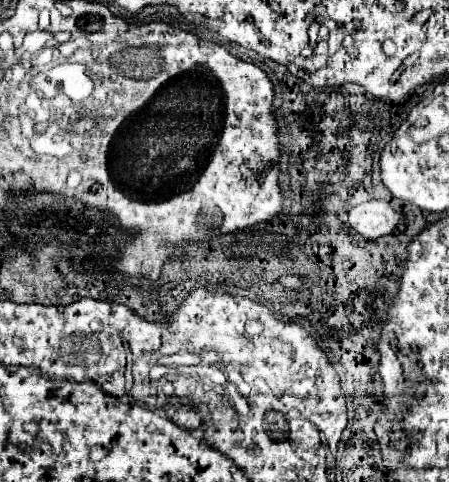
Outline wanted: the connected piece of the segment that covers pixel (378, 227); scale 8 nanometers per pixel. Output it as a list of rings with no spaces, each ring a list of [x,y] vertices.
[[[374,199],[374,201],[366,201],[356,205],[350,213],[350,225],[364,235],[366,239],[378,239],[382,235],[390,235],[394,231],[394,227],[400,221],[400,211],[392,209],[392,205],[388,201],[382,199]]]

